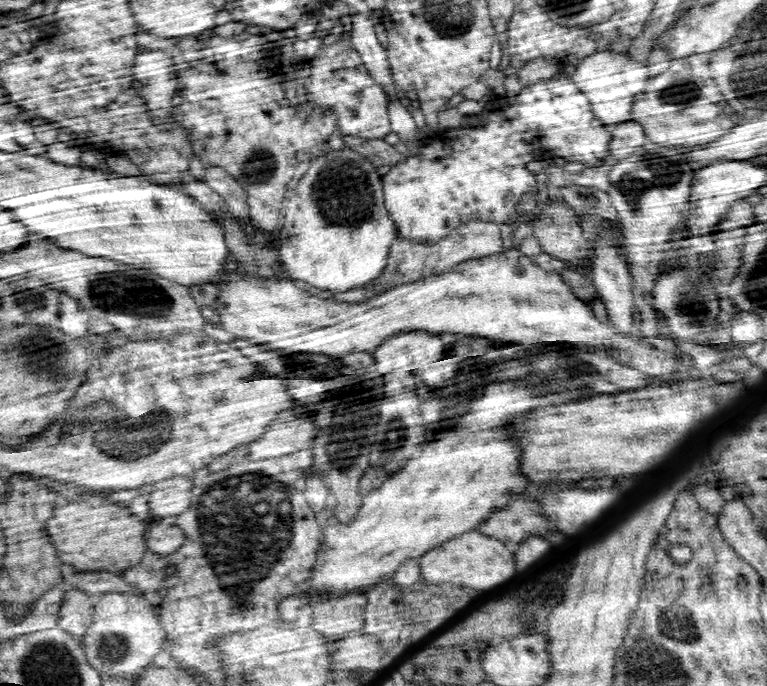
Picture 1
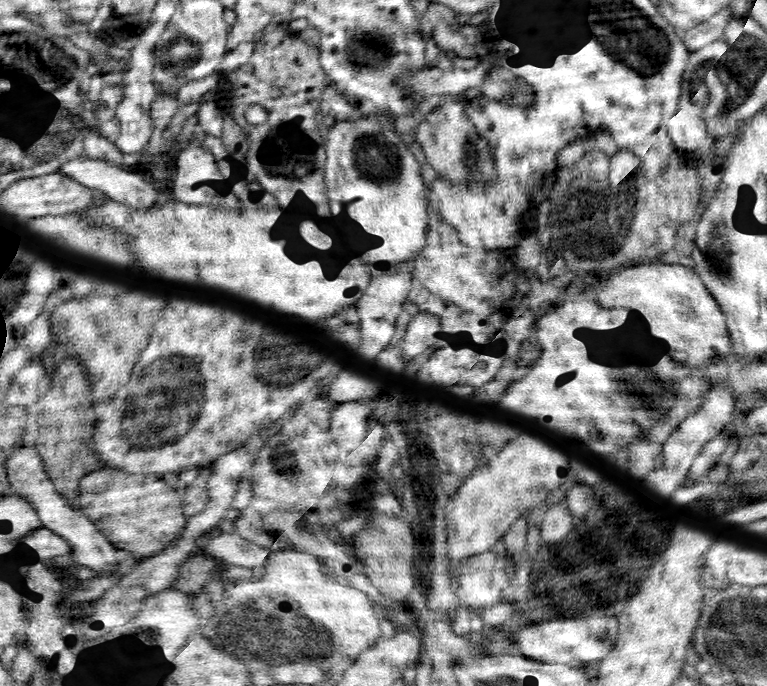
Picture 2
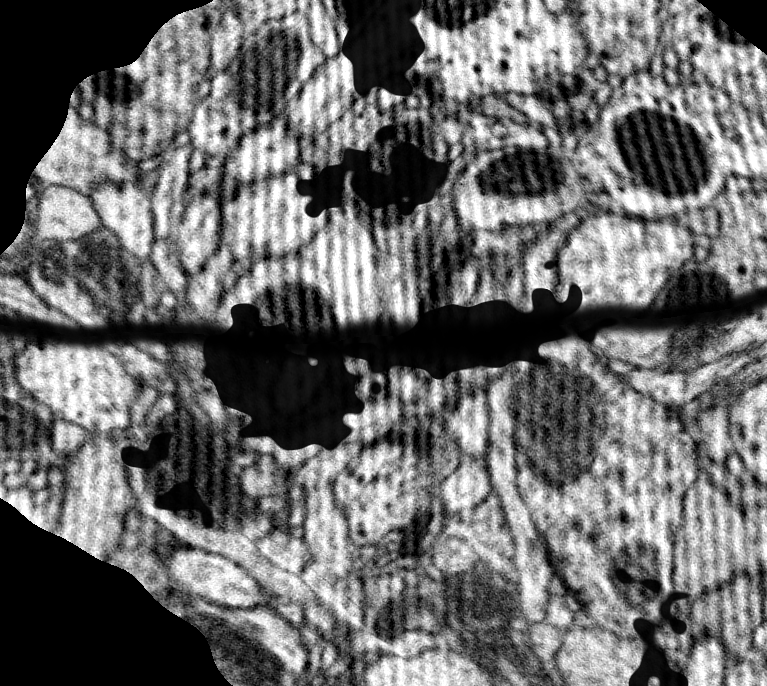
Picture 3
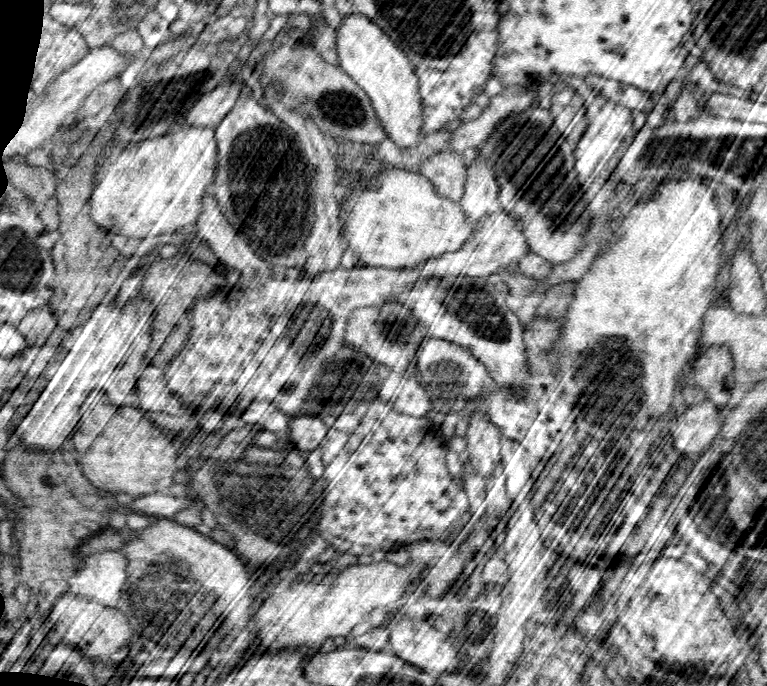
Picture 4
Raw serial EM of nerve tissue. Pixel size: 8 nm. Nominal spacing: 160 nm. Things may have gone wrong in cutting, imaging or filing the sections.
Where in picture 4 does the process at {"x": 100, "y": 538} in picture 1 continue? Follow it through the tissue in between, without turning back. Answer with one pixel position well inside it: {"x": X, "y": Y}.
{"x": 119, "y": 451}

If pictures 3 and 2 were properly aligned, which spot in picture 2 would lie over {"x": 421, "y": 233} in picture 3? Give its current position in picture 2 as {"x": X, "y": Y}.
{"x": 528, "y": 278}

